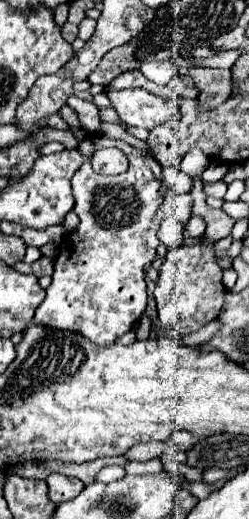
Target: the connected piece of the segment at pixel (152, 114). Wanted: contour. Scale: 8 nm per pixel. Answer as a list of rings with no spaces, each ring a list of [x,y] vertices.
[[[104,87],[102,91],[108,99],[112,109],[126,125],[136,125],[142,129],[153,129],[172,119],[181,119],[179,103],[162,99],[140,89],[122,89],[110,91]]]

